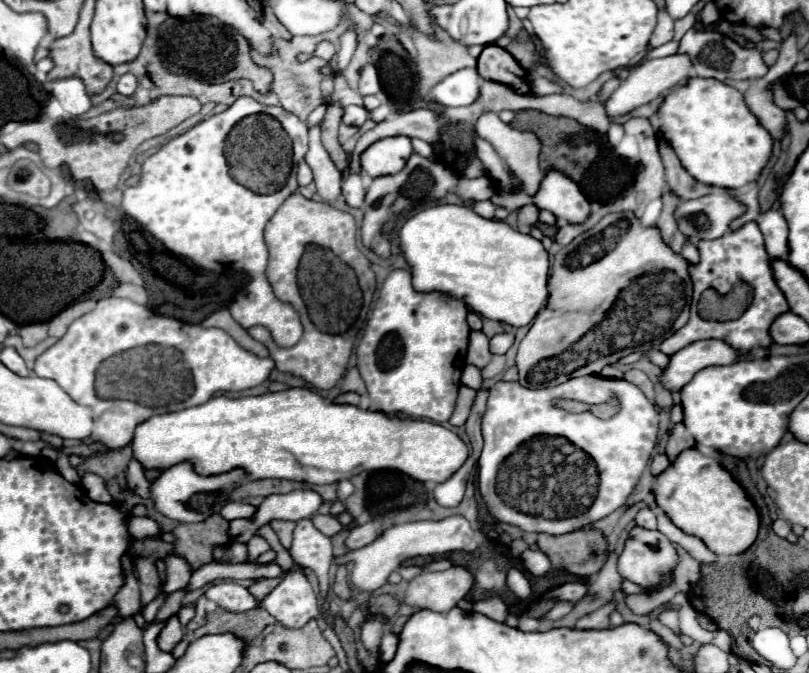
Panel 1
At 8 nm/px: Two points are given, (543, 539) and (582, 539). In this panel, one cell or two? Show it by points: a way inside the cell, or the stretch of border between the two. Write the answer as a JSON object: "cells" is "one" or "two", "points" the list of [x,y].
{"cells":"one","points":[[563,547]]}

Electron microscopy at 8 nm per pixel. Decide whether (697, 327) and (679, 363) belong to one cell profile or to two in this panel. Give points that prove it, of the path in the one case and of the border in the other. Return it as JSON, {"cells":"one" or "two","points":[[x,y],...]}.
{"cells":"two","points":[[670,357],[694,342],[709,339],[723,340],[740,352],[750,353]]}

